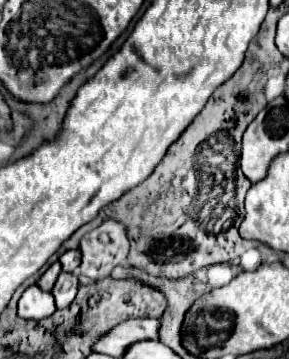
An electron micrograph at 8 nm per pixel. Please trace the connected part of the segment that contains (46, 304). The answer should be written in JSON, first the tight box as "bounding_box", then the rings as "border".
{"bounding_box":[18,284,54,320],"border":[[[36,284],[28,286],[18,300],[18,316],[26,320],[48,318],[54,314],[54,310],[54,296],[50,292],[42,292]]]}

